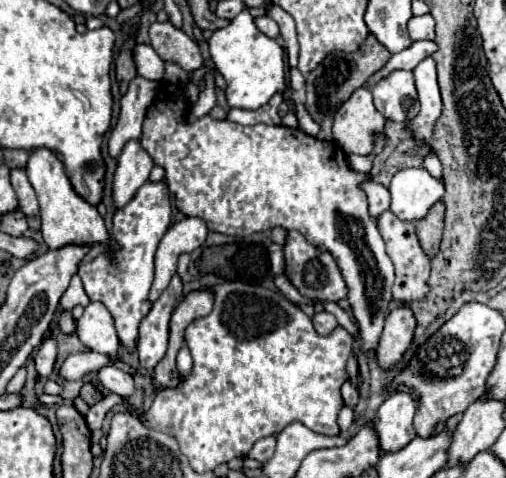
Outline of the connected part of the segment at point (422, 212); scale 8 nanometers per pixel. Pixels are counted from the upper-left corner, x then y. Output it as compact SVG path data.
M402 169L388 187L392 195L390 211L402 221L420 221L428 215L430 207L442 199L444 185L434 179L426 169Z

